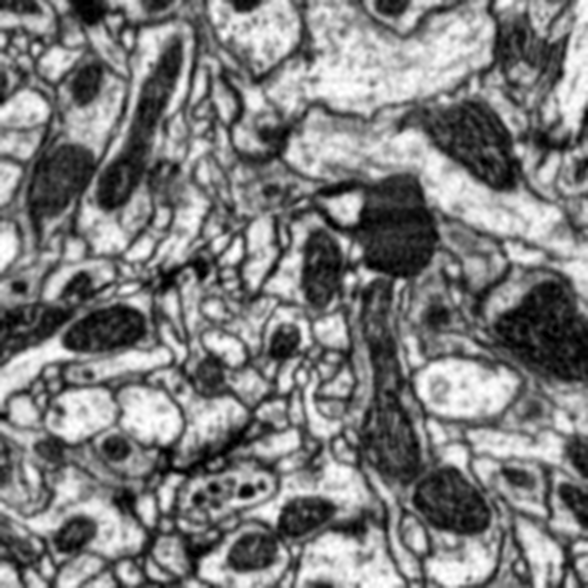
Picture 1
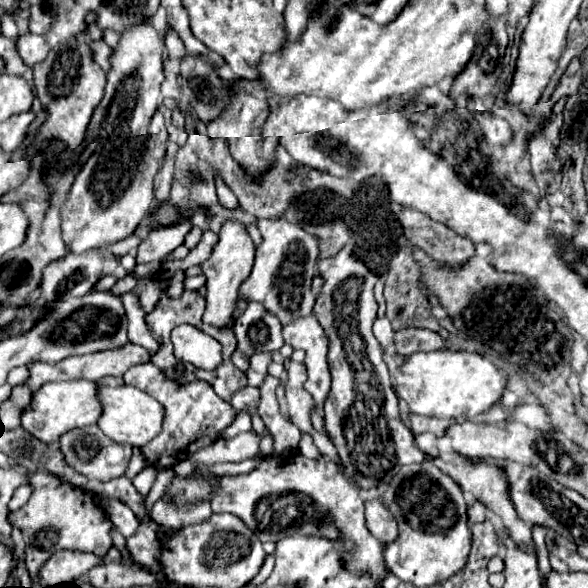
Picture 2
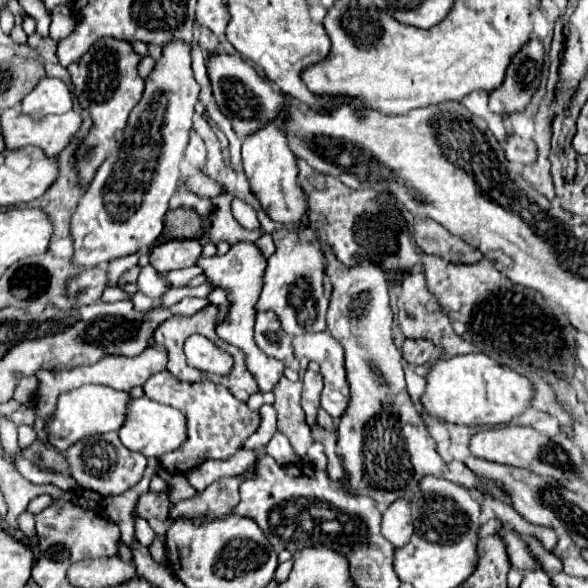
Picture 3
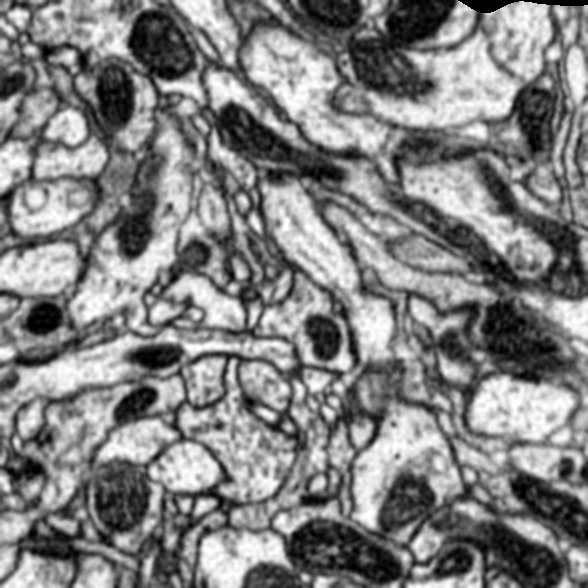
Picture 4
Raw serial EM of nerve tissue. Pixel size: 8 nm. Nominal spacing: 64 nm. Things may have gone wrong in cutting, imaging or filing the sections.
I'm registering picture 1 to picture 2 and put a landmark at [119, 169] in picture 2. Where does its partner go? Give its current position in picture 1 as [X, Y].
[122, 182]

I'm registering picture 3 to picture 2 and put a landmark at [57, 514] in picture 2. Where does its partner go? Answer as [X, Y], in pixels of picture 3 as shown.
[72, 522]

